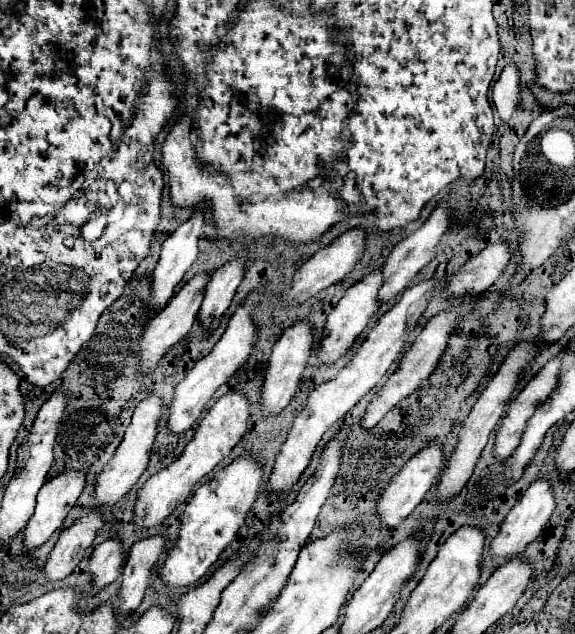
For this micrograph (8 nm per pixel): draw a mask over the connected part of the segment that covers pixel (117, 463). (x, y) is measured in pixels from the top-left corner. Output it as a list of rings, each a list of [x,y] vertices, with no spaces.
[[[149,397],[145,401],[141,401],[133,413],[133,421],[125,431],[125,439],[121,441],[121,445],[117,447],[113,459],[105,465],[105,469],[97,475],[93,487],[93,497],[95,497],[95,507],[111,507],[115,505],[121,497],[125,497],[131,487],[137,483],[137,479],[143,475],[149,457],[151,457],[151,445],[155,441],[155,433],[157,433],[157,421],[161,417],[163,405],[159,401],[159,397]]]

